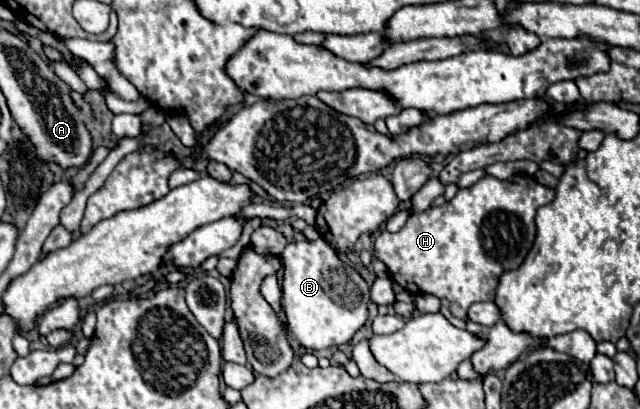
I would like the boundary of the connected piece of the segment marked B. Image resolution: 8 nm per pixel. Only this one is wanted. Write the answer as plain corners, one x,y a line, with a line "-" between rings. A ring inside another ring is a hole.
325,238
313,242
291,242
279,256
283,260
283,282
281,282
281,306
287,316
291,334
307,350
325,350
331,346
347,344
355,332
367,320
369,286
351,268
339,260
337,252

